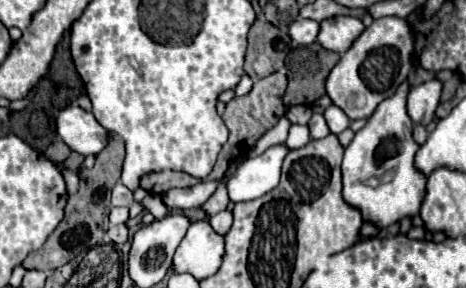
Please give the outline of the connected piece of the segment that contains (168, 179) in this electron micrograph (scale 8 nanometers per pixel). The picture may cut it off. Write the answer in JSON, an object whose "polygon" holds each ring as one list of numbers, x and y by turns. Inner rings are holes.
{"polygon":[[158,172,158,174,146,174,142,178,142,188,146,188,152,194,166,194,170,188,194,186,196,182,200,180,192,178,186,172]]}

